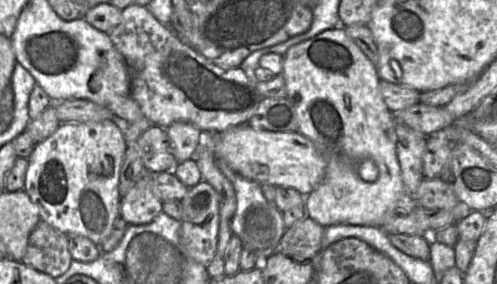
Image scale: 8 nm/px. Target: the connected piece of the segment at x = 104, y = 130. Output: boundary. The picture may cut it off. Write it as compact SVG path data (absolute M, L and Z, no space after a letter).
M113 120L85 123L64 123L47 139L38 143L28 157L28 168L26 172L24 191L28 194L31 201L38 207L41 220L47 222L55 229L65 233L75 233L89 238L95 244L100 245L111 234L115 220L120 217L120 170L124 160L128 143L123 131Z

